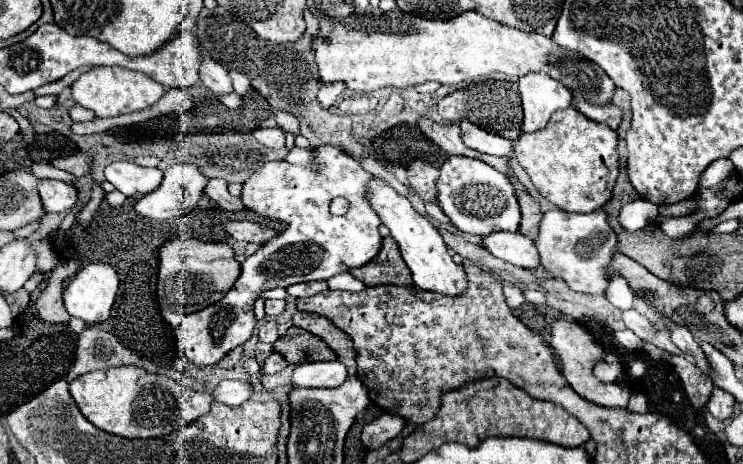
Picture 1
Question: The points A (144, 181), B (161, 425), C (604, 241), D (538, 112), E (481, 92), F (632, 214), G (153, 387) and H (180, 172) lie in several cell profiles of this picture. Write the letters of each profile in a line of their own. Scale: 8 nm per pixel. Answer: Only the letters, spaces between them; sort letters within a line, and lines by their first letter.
A
B G
C
D
E
F
H

